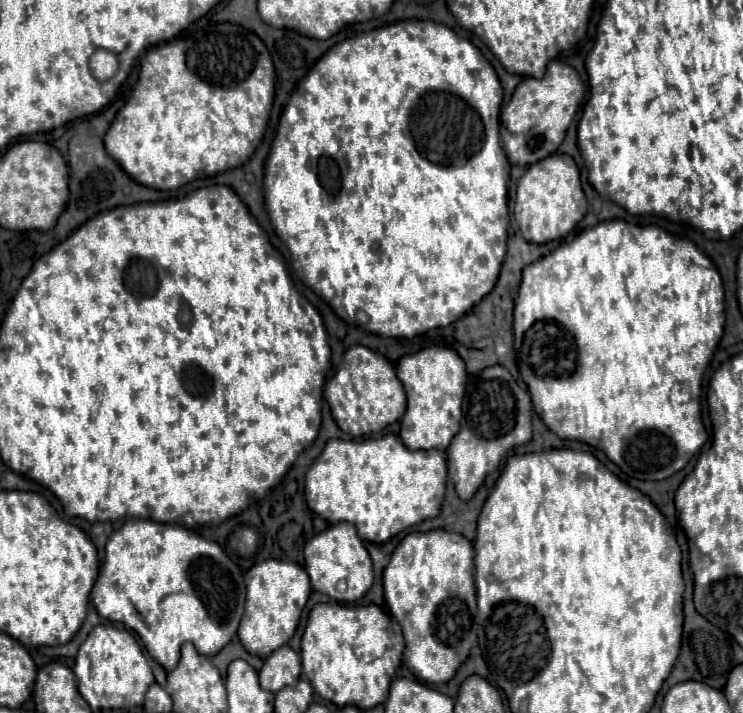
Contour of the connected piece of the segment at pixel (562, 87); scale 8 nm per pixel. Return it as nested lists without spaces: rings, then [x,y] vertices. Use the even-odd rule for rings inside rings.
[[[551,60],[543,78],[525,78],[519,82],[509,104],[501,110],[501,140],[509,162],[515,166],[529,166],[551,156],[563,142],[583,94],[585,88],[579,74],[561,60]]]

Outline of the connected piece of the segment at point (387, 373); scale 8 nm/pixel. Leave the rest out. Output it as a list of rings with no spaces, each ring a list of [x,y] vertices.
[[[351,346],[341,360],[339,370],[335,372],[335,376],[327,382],[325,386],[325,400],[331,406],[331,414],[337,422],[337,426],[351,436],[365,436],[365,434],[373,434],[383,430],[385,426],[393,424],[395,420],[401,418],[401,414],[405,412],[405,390],[403,384],[399,382],[397,374],[395,374],[395,366],[381,354],[369,350],[367,346]]]

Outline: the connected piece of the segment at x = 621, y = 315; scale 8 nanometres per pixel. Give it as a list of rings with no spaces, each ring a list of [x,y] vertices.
[[[621,218],[599,222],[581,234],[577,234],[571,242],[561,244],[551,254],[539,258],[537,262],[529,264],[523,270],[523,280],[519,288],[519,296],[515,300],[515,322],[513,322],[513,336],[515,336],[515,352],[519,360],[519,372],[523,382],[529,388],[533,408],[545,422],[549,430],[553,430],[559,438],[579,440],[601,448],[609,460],[613,460],[627,476],[641,478],[641,480],[663,480],[671,474],[679,472],[691,456],[701,449],[707,441],[707,432],[701,422],[701,380],[703,372],[708,368],[715,348],[723,336],[725,324],[725,294],[723,294],[723,280],[715,264],[691,242],[679,238],[679,242],[667,234],[661,226],[639,226],[625,222]]]

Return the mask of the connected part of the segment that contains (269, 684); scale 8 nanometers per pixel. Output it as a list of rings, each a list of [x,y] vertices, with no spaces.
[[[285,644],[265,658],[263,668],[259,670],[259,680],[265,690],[279,692],[285,686],[297,684],[299,674],[301,674],[301,658],[291,646]]]

